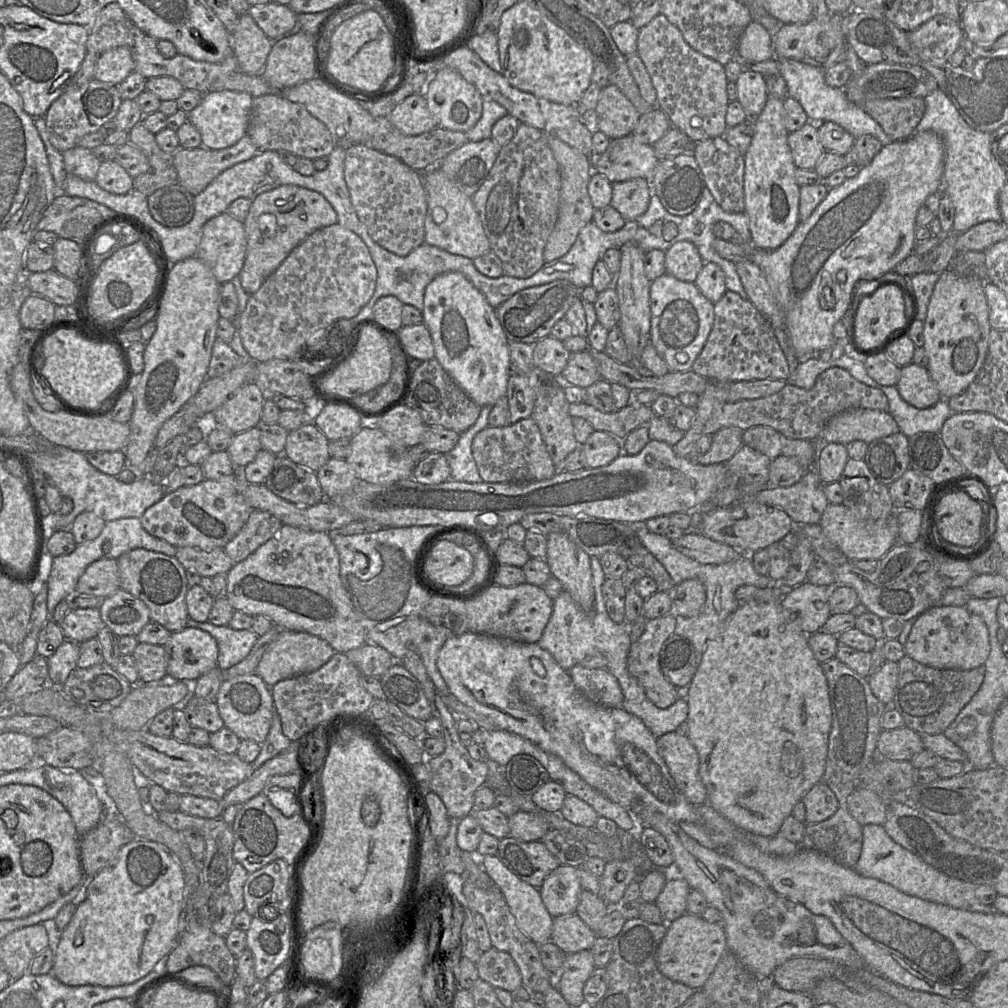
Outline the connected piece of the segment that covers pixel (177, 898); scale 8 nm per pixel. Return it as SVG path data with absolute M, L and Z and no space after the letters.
M133 839L122 846L117 855L93 877L86 896L78 905L70 922L62 932L58 948L54 955L52 974L67 986L95 985L103 987L117 987L132 984L148 975L160 966L164 969L164 960L179 941L178 923L180 914L185 909L184 898L185 880L182 867L174 854L162 844L149 840Z

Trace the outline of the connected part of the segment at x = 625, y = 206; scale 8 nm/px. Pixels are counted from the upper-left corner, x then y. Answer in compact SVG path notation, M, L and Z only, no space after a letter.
M644 178L613 183L611 205L626 221L635 220L644 214L652 195L649 181Z

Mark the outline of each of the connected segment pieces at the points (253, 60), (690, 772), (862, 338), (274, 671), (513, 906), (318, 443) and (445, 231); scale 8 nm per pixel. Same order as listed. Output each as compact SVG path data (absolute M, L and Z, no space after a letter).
M241 14L231 33L231 52L237 59L238 70L249 76L260 75L272 42L249 14Z
M676 731L656 738L663 758L677 787L693 805L707 802L707 791L699 775L699 756L687 736Z
M887 285L864 298L856 314L856 340L861 347L880 345L905 323L903 296L899 288Z
M280 629L276 640L263 654L257 666L256 674L258 674L269 687L272 687L279 681L311 673L319 669L327 663L335 653L329 643L318 636L306 632Z
M497 855L479 857L479 860L484 871L502 892L520 930L537 944L551 941L553 917L546 909L539 889L518 878L501 862Z
M314 423L289 431L284 455L312 472L319 471L330 459L329 440Z
M437 166L419 172L422 174L427 198L424 243L471 260L489 253L490 243L474 208L472 197L463 193Z

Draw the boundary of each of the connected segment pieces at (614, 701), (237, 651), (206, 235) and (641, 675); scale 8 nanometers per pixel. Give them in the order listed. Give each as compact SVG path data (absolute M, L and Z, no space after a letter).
M578 663L568 672L576 688L591 702L606 707L622 708L621 687L606 668L589 669Z
M188 619L187 627L208 632L218 645L218 668L223 671L245 659L257 642L259 636L252 630L235 630L229 626L215 626L209 622Z
M222 213L208 220L195 257L204 262L219 283L239 275L246 257L243 222Z
M675 613L648 619L644 632L635 642L632 642L627 655L627 669L644 689L646 696L652 703L661 709L670 707L680 698L678 689L663 675L660 668L660 649L664 641L674 633L676 626Z

